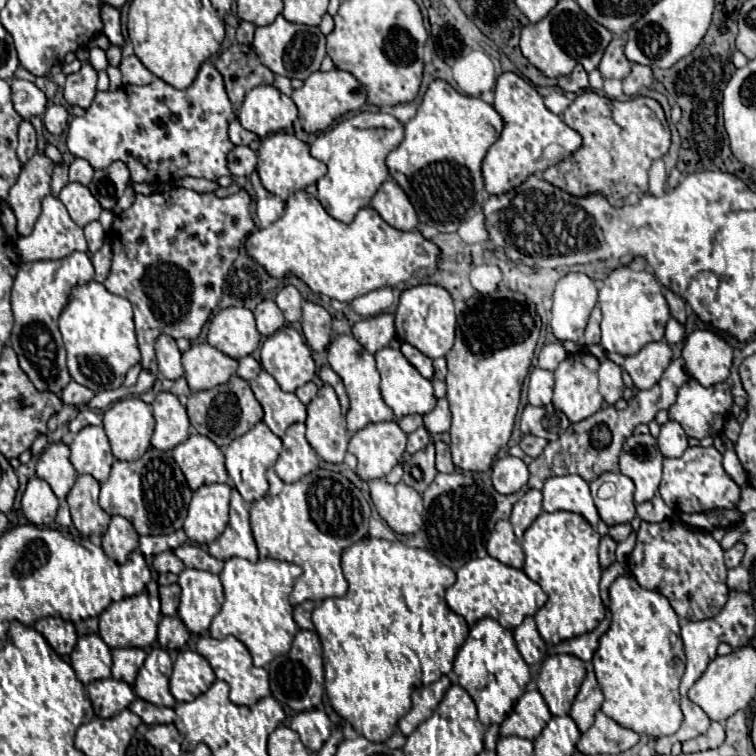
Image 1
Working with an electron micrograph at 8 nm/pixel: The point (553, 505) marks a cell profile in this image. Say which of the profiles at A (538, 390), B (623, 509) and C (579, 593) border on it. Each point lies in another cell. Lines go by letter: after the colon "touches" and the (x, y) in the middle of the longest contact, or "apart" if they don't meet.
A: apart
B: touches (593, 501)
C: touches (574, 513)

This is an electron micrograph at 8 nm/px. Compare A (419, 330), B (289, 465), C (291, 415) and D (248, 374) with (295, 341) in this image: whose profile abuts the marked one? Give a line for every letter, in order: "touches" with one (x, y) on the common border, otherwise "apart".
A: apart
B: apart
C: touches (277, 382)
D: touches (259, 362)

